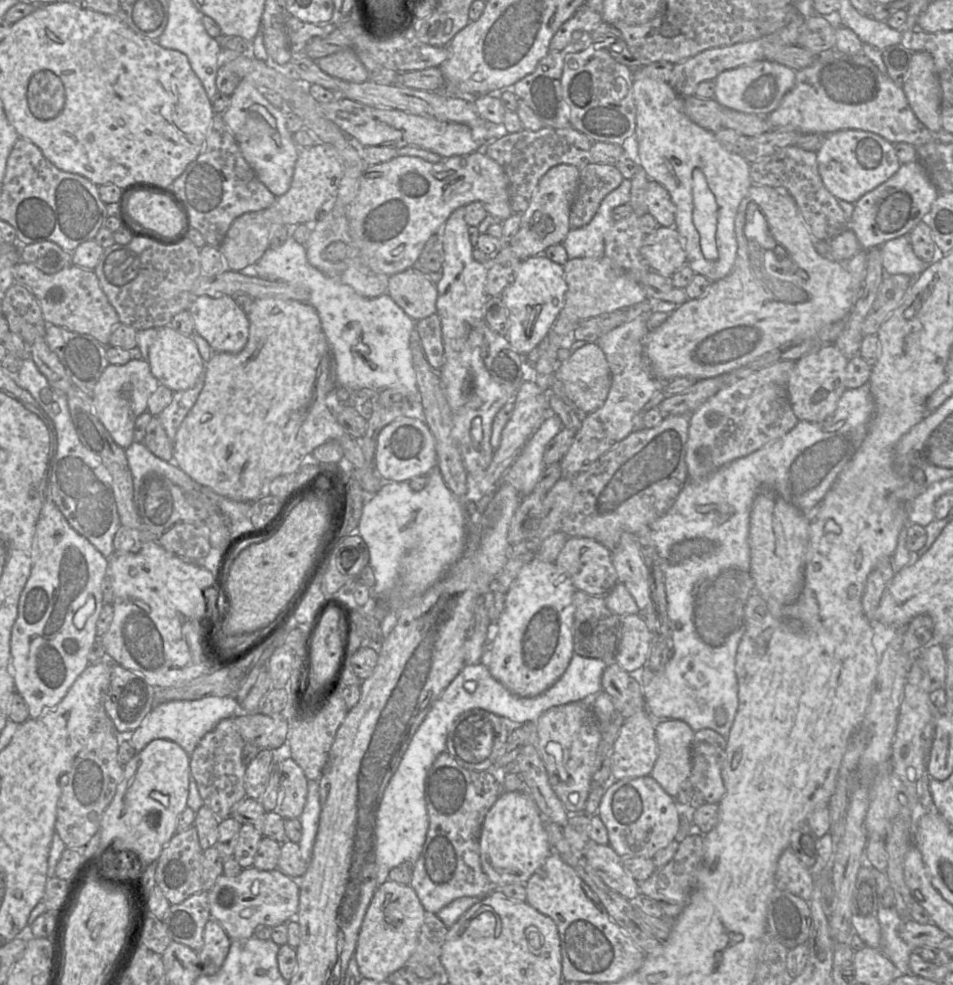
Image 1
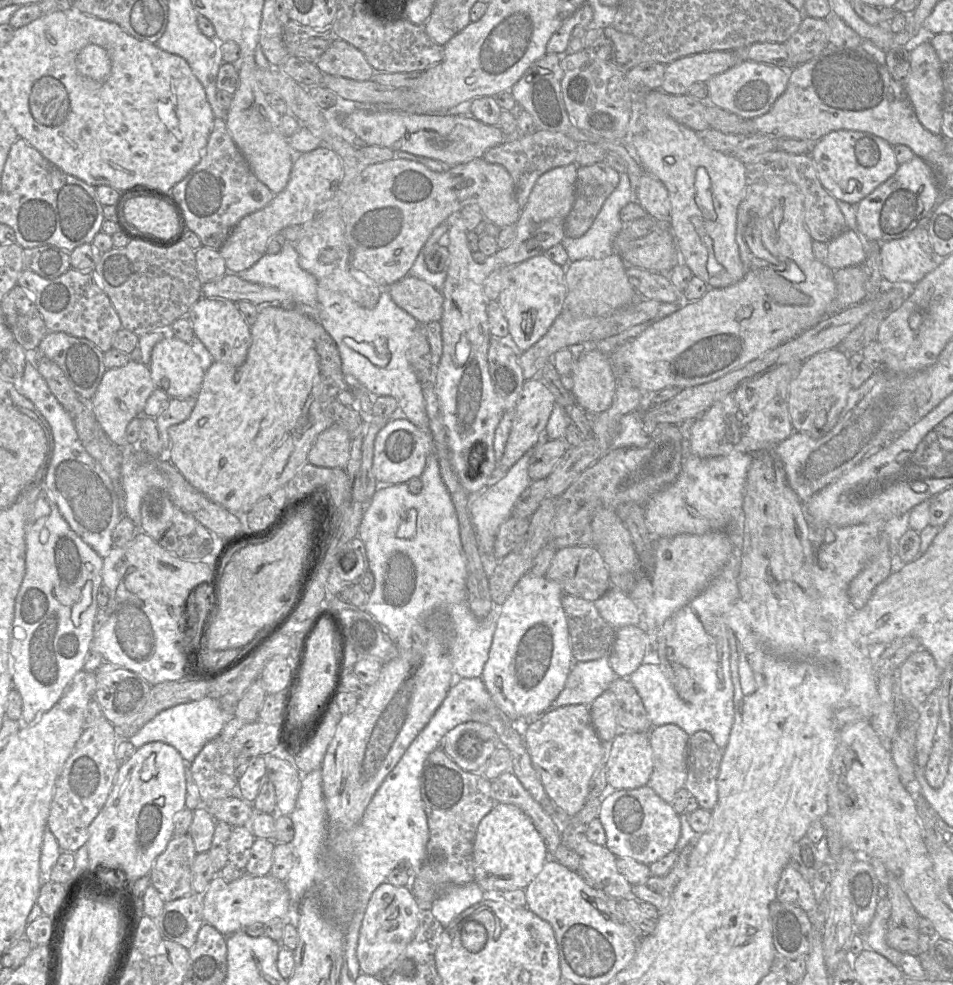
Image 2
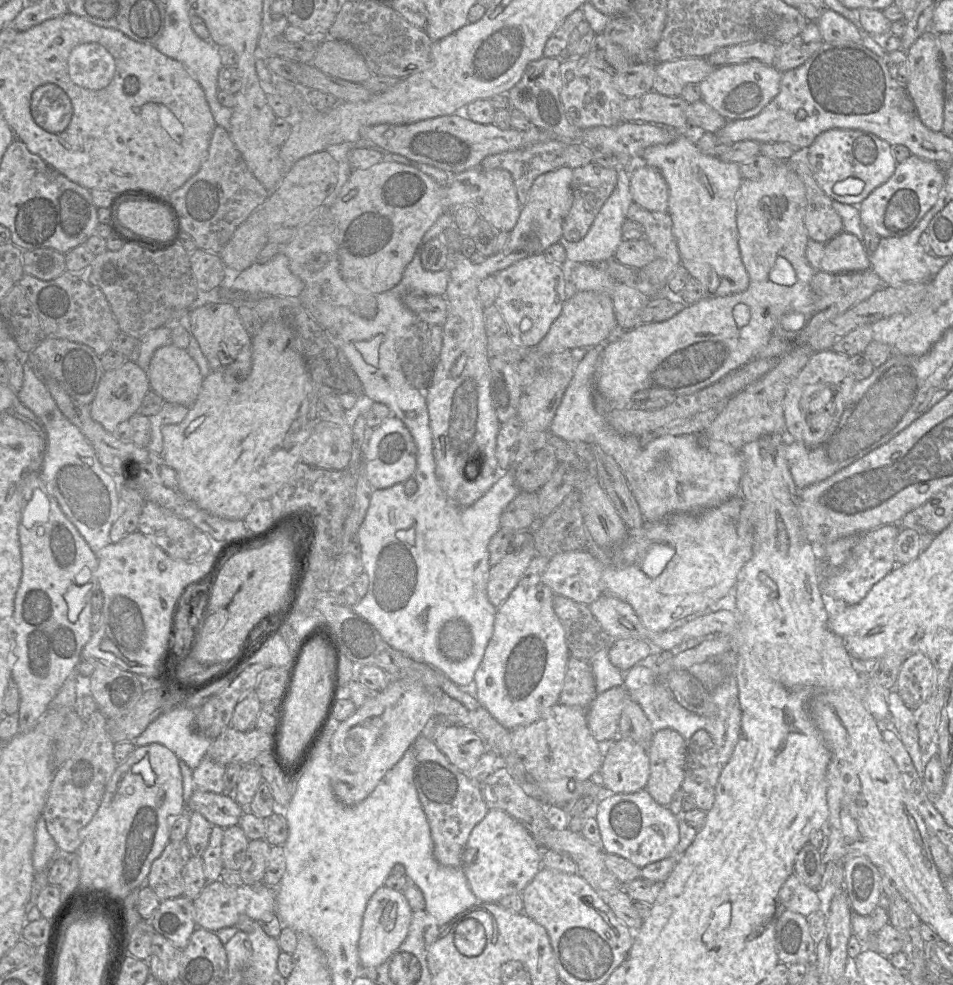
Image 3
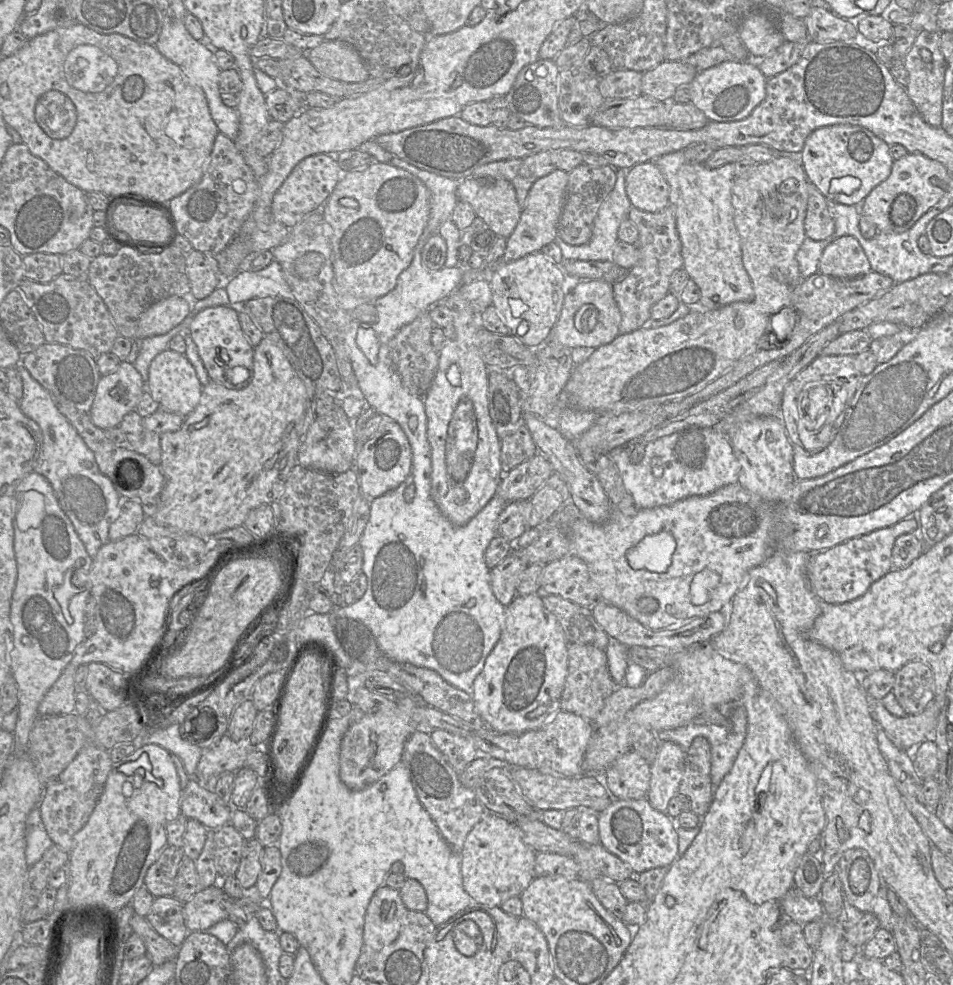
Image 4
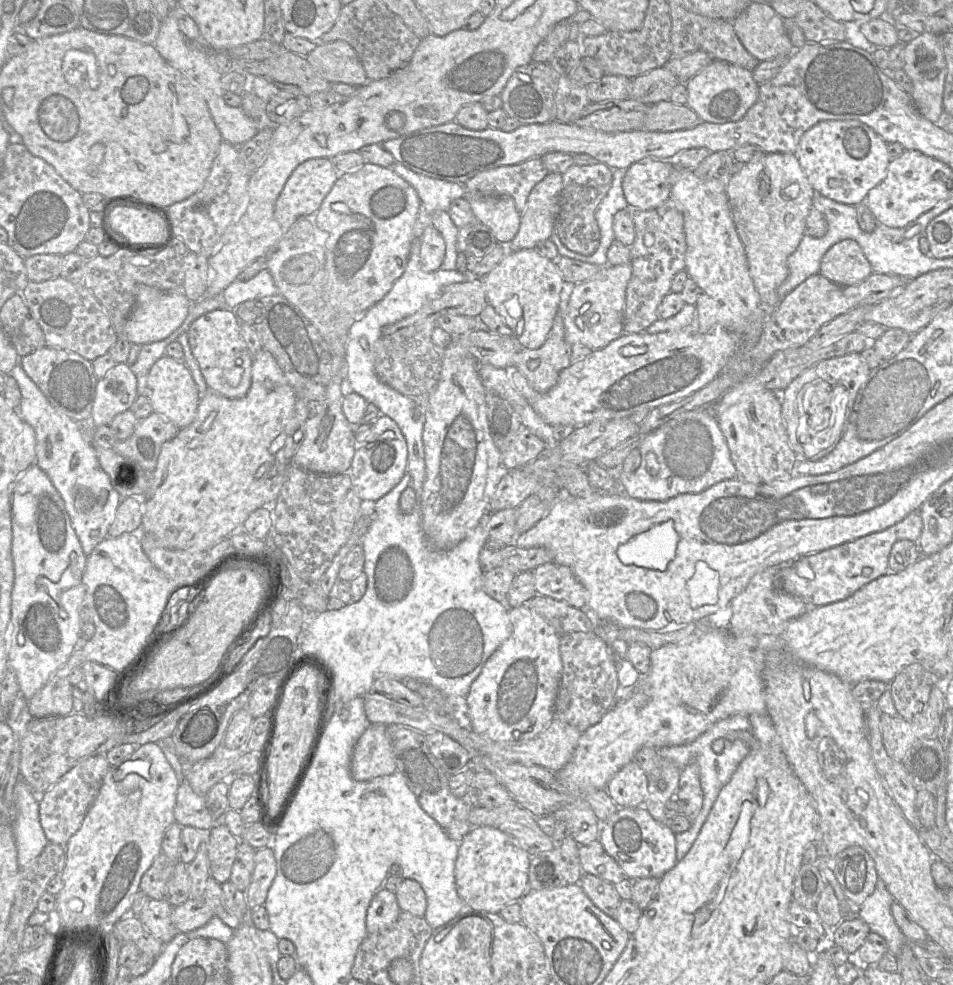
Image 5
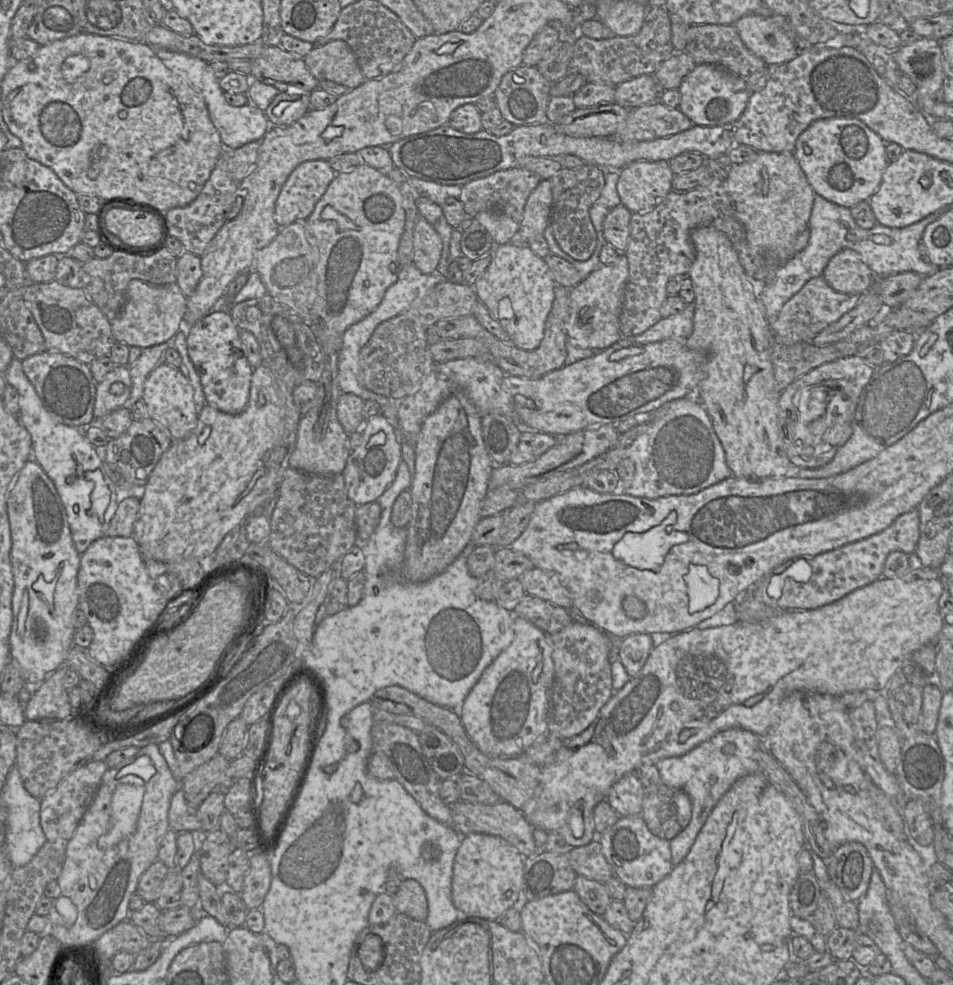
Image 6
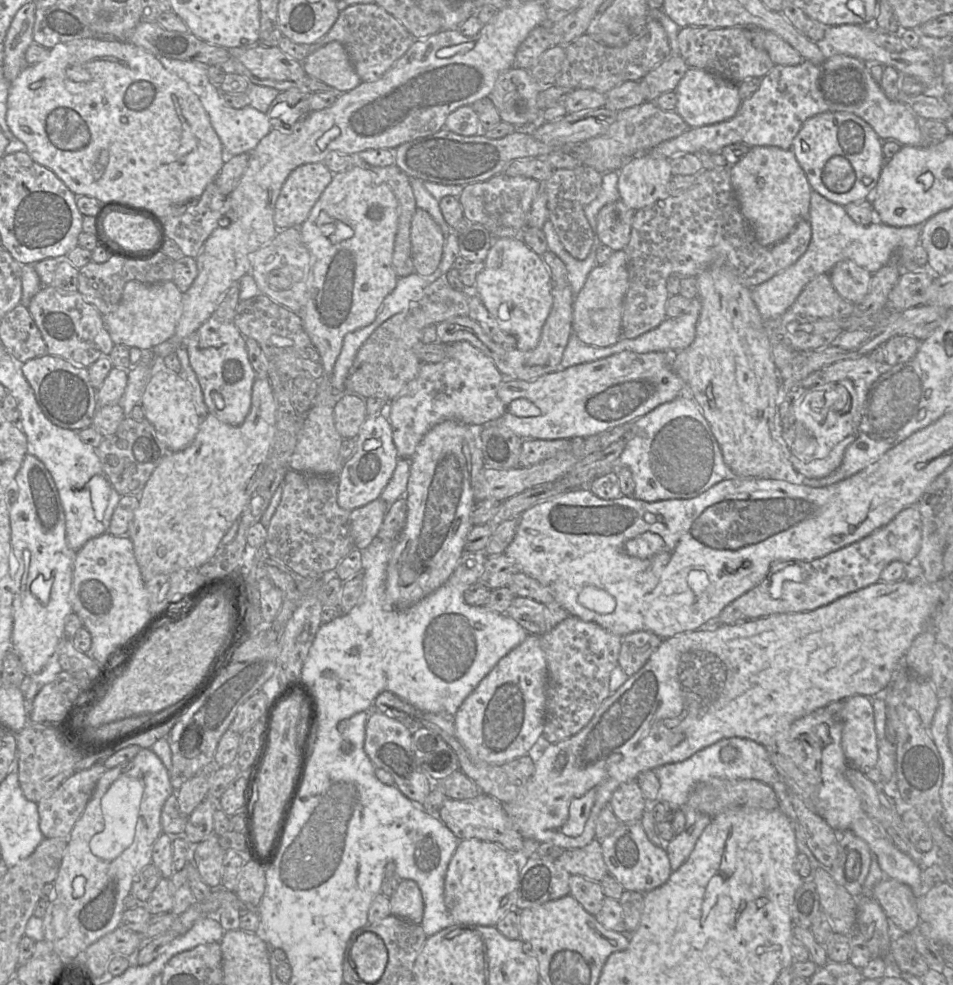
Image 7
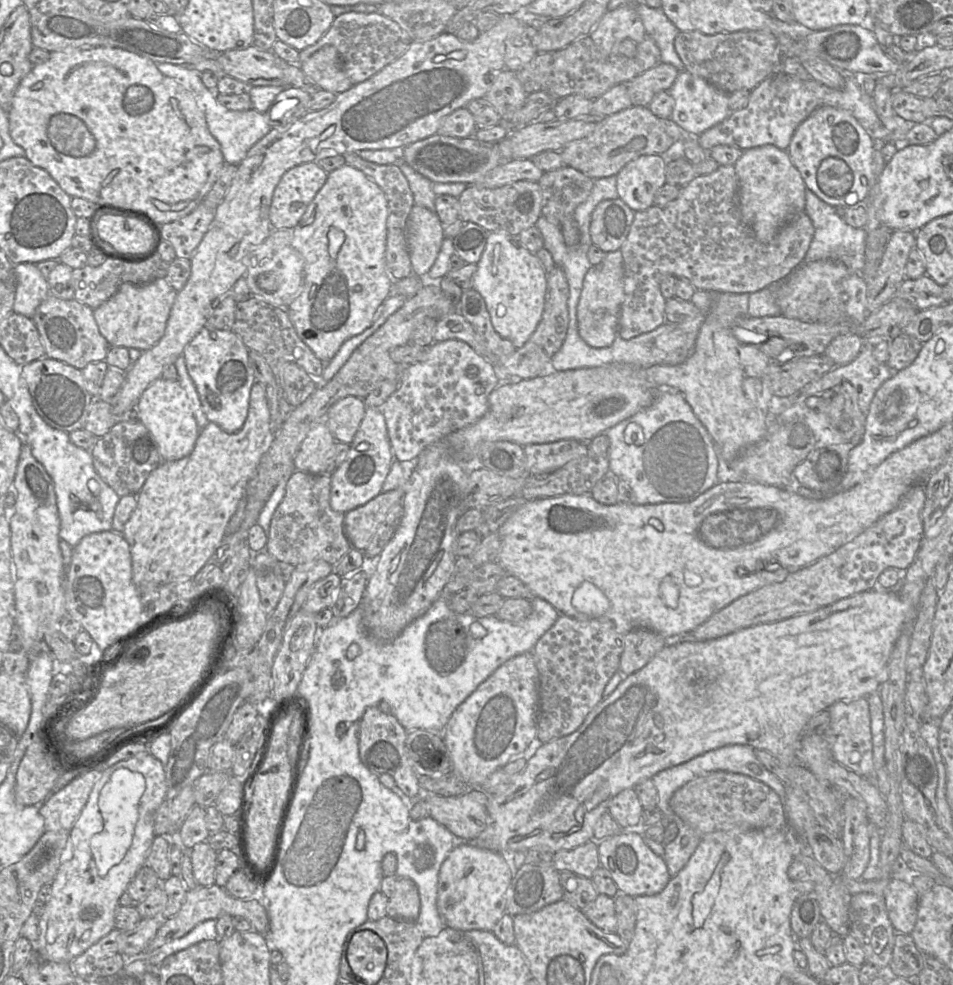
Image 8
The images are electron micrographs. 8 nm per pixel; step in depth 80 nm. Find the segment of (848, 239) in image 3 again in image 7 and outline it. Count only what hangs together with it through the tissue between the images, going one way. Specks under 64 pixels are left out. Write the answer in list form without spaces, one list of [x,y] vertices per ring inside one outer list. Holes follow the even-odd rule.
[[[843,260],[833,267],[829,277],[842,298],[858,305],[867,295],[872,274],[851,260]]]

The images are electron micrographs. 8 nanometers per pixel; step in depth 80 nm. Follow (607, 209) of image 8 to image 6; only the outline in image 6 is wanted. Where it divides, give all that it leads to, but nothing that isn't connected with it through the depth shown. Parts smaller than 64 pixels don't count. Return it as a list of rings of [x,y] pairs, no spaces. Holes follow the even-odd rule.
[[[622,203],[613,208],[603,222],[603,235],[607,243],[624,253],[630,236],[632,212]]]

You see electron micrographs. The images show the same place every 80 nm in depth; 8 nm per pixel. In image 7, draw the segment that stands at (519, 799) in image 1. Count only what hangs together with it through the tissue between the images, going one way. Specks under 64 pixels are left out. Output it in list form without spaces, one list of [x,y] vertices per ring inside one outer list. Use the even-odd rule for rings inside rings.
[[[477,838],[460,840],[450,860],[444,887],[444,902],[455,921],[496,926],[511,910],[516,910],[520,861],[501,845]]]

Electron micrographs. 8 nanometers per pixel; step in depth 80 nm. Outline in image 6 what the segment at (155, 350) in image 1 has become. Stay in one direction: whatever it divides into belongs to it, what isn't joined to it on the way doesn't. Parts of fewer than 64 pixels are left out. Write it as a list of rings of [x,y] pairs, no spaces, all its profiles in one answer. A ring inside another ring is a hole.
[[[164,361],[157,365],[146,379],[142,400],[149,417],[164,428],[173,440],[185,438],[198,423],[198,410],[194,402],[194,389],[179,368]]]

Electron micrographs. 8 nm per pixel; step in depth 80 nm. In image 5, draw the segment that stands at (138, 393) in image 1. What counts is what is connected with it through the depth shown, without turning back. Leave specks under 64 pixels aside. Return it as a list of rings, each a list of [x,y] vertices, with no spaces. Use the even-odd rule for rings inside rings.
[[[117,363],[97,381],[91,424],[108,425],[116,415],[130,409],[137,396],[137,378],[130,365]]]

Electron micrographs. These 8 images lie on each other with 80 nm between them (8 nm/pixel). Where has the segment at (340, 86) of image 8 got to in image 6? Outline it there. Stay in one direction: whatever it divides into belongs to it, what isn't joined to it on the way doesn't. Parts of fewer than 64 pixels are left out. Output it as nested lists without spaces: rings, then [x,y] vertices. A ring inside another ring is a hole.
[[[332,40],[323,46],[315,46],[304,57],[304,61],[318,81],[332,81],[354,89],[366,80],[354,52],[343,40]]]

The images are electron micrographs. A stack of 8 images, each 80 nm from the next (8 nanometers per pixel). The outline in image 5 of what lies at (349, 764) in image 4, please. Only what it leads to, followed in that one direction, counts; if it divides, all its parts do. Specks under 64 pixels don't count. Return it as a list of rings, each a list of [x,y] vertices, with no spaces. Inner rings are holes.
[[[371,724],[361,735],[352,752],[350,771],[353,779],[359,782],[396,772],[386,725]]]

